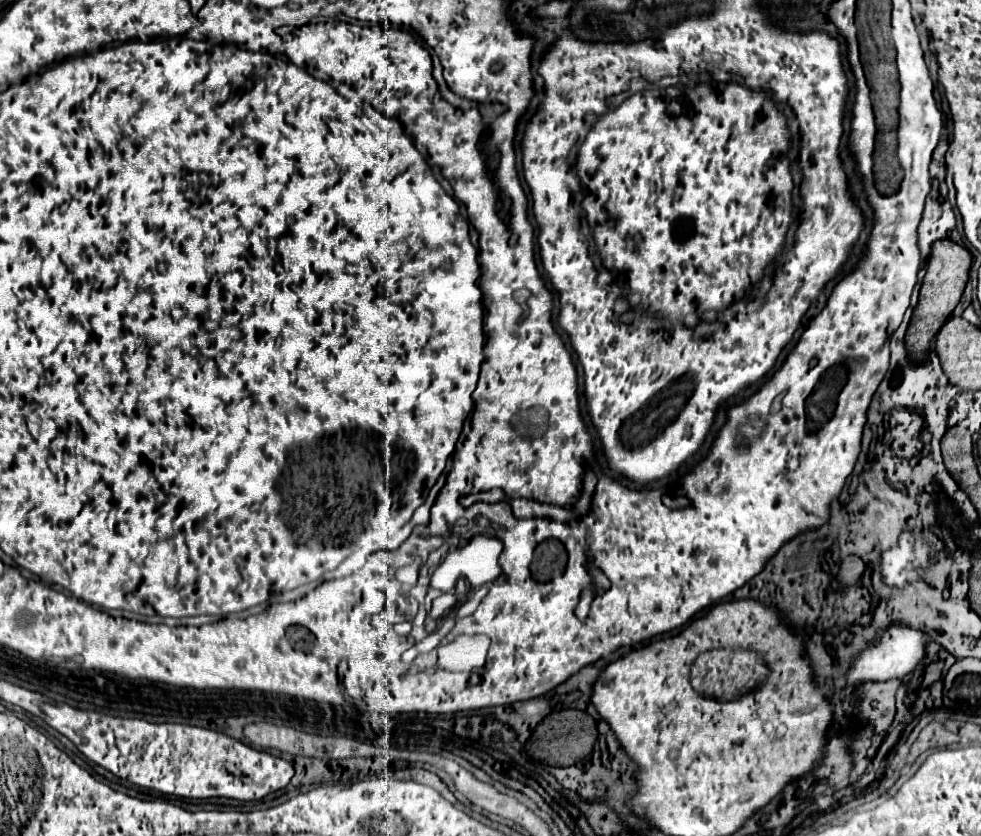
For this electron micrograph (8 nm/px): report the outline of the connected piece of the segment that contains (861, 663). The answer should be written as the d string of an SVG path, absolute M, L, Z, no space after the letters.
M894 624L890 626L880 638L878 642L870 648L870 650L864 650L854 666L848 670L846 678L850 682L876 682L876 680L890 680L890 678L896 678L896 680L902 680L906 676L910 676L916 666L922 662L924 658L924 646L926 646L928 638L920 632L920 630L912 630L908 626L902 626L902 624Z

